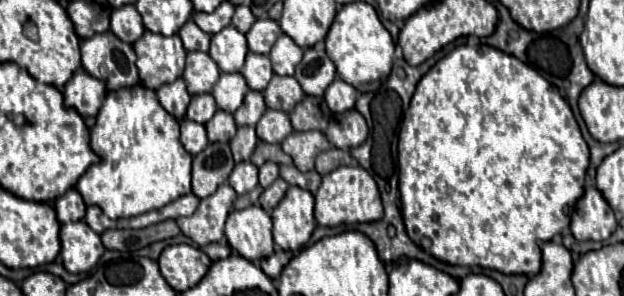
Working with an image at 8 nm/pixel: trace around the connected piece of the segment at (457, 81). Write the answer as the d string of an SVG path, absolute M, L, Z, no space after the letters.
M460 44L422 76L412 96L410 108L404 114L398 140L398 188L406 232L414 244L418 244L424 252L432 254L440 262L458 264L458 266L494 268L504 274L534 276L540 270L542 244L546 240L552 240L570 224L570 212L574 210L574 202L582 196L584 190L584 176L588 162L590 162L588 144L580 134L580 128L574 120L568 102L560 96L556 87L548 80L544 80L534 68L514 58L512 54L506 54L488 44Z

